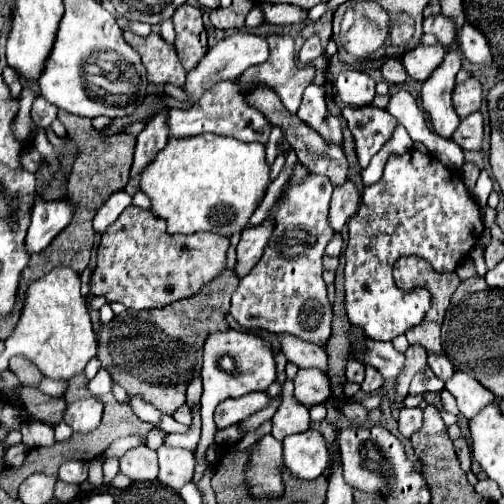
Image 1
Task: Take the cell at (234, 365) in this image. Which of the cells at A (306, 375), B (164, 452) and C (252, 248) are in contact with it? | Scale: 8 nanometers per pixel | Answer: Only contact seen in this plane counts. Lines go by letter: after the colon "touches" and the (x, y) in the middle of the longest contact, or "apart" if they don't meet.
A: apart
B: touches (196, 466)
C: apart

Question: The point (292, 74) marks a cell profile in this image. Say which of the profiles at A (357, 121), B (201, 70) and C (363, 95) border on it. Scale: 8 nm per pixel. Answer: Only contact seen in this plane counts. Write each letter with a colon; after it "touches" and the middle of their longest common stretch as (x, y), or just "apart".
A: apart
B: touches (258, 63)
C: apart

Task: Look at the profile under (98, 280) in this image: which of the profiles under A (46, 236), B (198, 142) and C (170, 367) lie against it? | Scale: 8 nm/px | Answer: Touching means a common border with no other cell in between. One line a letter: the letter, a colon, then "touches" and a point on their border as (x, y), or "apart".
A: apart
B: touches (182, 233)
C: touches (176, 299)

